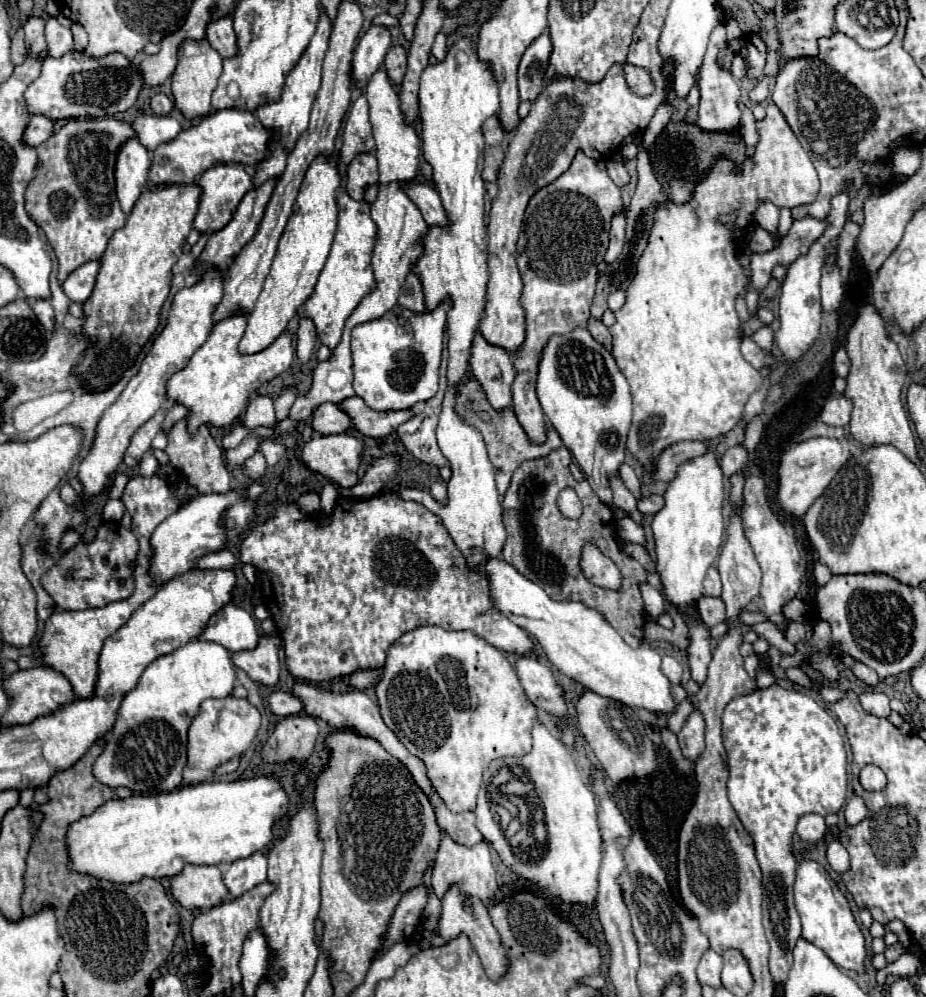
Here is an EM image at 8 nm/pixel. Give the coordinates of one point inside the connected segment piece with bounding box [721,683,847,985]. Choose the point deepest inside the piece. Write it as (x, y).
(785, 754)

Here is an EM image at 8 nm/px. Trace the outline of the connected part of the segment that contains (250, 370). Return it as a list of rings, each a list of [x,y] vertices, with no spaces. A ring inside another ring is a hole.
[[[239,309],[235,315],[219,321],[213,327],[209,339],[193,353],[189,363],[181,371],[177,371],[167,383],[167,395],[175,403],[183,403],[189,409],[187,421],[191,431],[197,431],[199,425],[227,427],[235,423],[245,411],[251,393],[257,391],[257,387],[261,387],[263,383],[277,377],[279,373],[287,371],[291,365],[295,349],[289,331],[281,333],[281,337],[277,337],[277,341],[273,341],[273,345],[269,345],[269,349],[263,349],[261,353],[239,353],[237,345],[243,337],[247,317],[249,315]]]

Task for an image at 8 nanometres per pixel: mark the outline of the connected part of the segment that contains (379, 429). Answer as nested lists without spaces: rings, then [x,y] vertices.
[[[349,397],[341,403],[341,409],[349,413],[353,425],[369,437],[387,437],[397,429],[397,425],[409,421],[413,417],[411,409],[401,411],[375,411],[363,403],[361,397]]]

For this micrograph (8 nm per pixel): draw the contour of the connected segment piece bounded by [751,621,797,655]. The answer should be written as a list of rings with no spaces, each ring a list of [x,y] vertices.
[[[769,621],[753,623],[751,629],[753,629],[759,637],[763,637],[763,639],[767,639],[771,645],[775,645],[783,655],[785,655],[785,653],[787,653],[787,655],[795,655],[795,653],[797,653],[795,645],[789,643],[789,641],[785,639],[785,635],[783,635],[783,633],[781,633],[773,623],[769,623]]]

